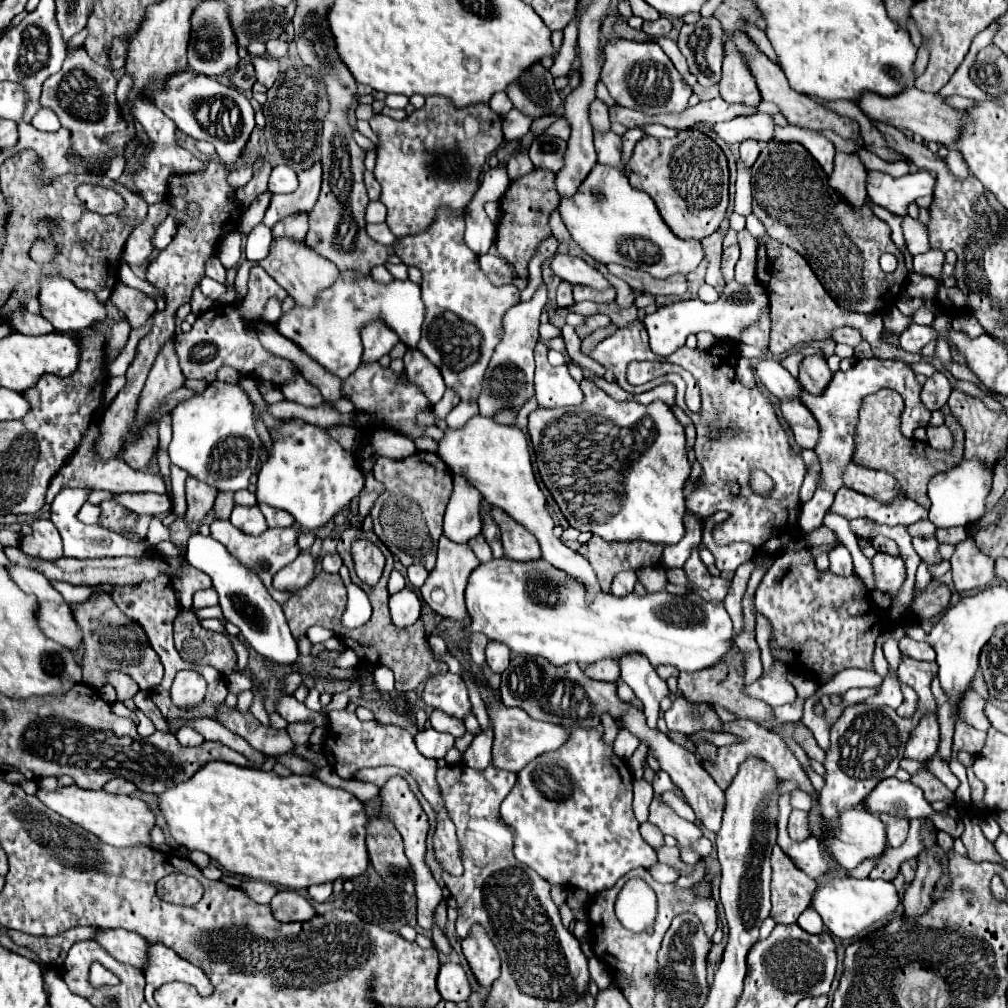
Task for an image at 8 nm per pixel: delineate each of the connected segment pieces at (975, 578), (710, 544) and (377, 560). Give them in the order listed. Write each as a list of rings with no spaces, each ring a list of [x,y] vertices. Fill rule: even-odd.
[[[967,537],[965,541],[955,545],[955,553],[951,557],[951,573],[953,583],[959,593],[973,591],[973,589],[985,589],[995,573],[993,573],[993,559],[983,555],[973,537]]]
[[[717,512],[714,515],[709,516],[709,519],[705,521],[705,531],[703,531],[703,543],[707,545],[707,549],[713,553],[715,557],[715,565],[719,571],[735,571],[741,563],[753,559],[755,555],[755,549],[753,545],[745,543],[745,541],[739,541],[739,543],[729,543],[729,545],[719,545],[717,541],[713,541],[713,527],[717,523],[725,521],[724,512]]]
[[[359,539],[352,543],[352,557],[357,576],[367,585],[375,585],[383,573],[383,553],[371,541]]]

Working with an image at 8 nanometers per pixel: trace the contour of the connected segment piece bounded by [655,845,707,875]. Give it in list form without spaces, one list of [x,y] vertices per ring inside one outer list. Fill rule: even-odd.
[[[664,845],[659,849],[655,849],[657,853],[657,859],[660,863],[666,863],[671,865],[671,867],[675,867],[681,875],[687,875],[687,873],[691,873],[693,869],[696,869],[698,866],[703,866],[707,871],[707,865],[703,859],[698,861],[695,865],[685,865],[680,858],[680,851],[677,846],[669,847]]]

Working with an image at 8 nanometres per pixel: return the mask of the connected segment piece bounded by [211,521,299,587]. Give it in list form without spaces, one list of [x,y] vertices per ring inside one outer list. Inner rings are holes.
[[[213,521],[211,523],[211,537],[217,539],[219,543],[223,543],[227,547],[227,551],[241,565],[245,565],[249,571],[257,573],[265,587],[271,587],[271,579],[279,569],[283,569],[285,565],[293,563],[293,559],[297,559],[297,555],[299,555],[297,535],[299,535],[299,529],[295,529],[295,527],[283,527],[283,529],[275,527],[275,529],[267,529],[265,533],[253,537],[253,535],[245,535],[241,529],[233,527],[229,521]]]

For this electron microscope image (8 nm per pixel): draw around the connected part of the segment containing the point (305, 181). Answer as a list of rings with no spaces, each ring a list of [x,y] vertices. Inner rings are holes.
[[[313,165],[307,171],[299,173],[299,187],[289,195],[273,195],[269,209],[263,217],[263,225],[273,227],[277,221],[297,213],[309,213],[319,197],[321,189],[321,165]]]

